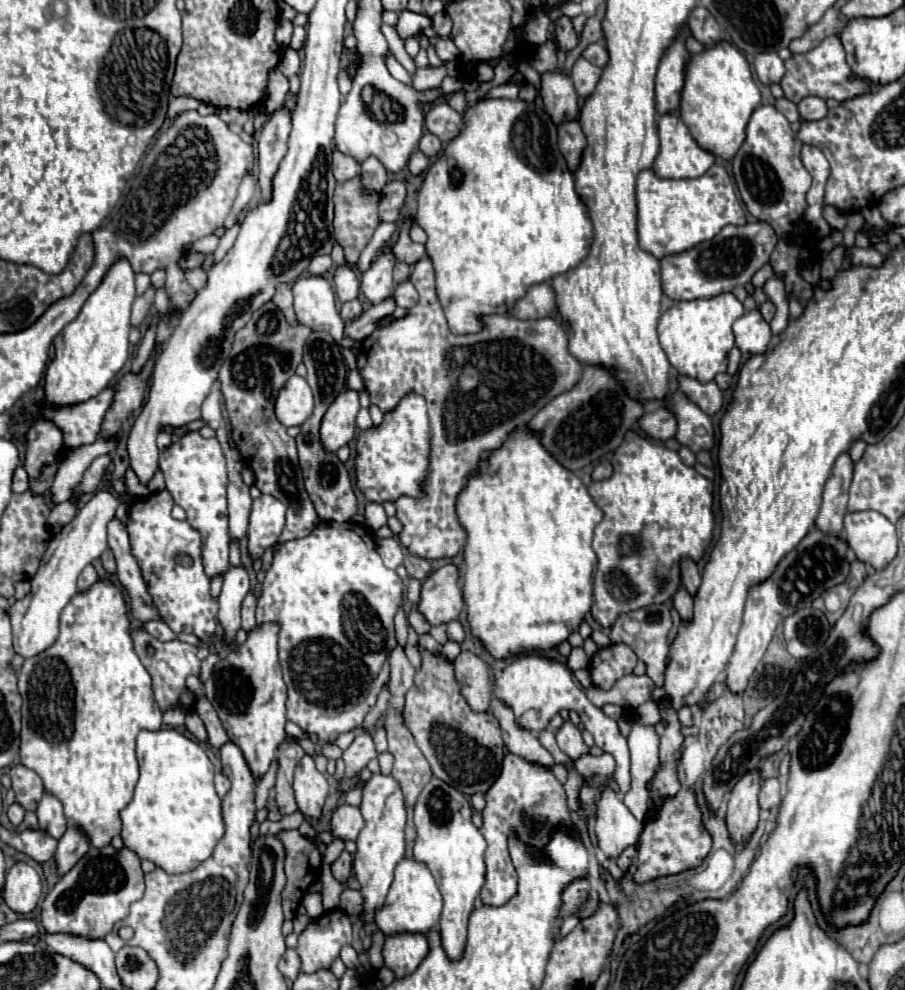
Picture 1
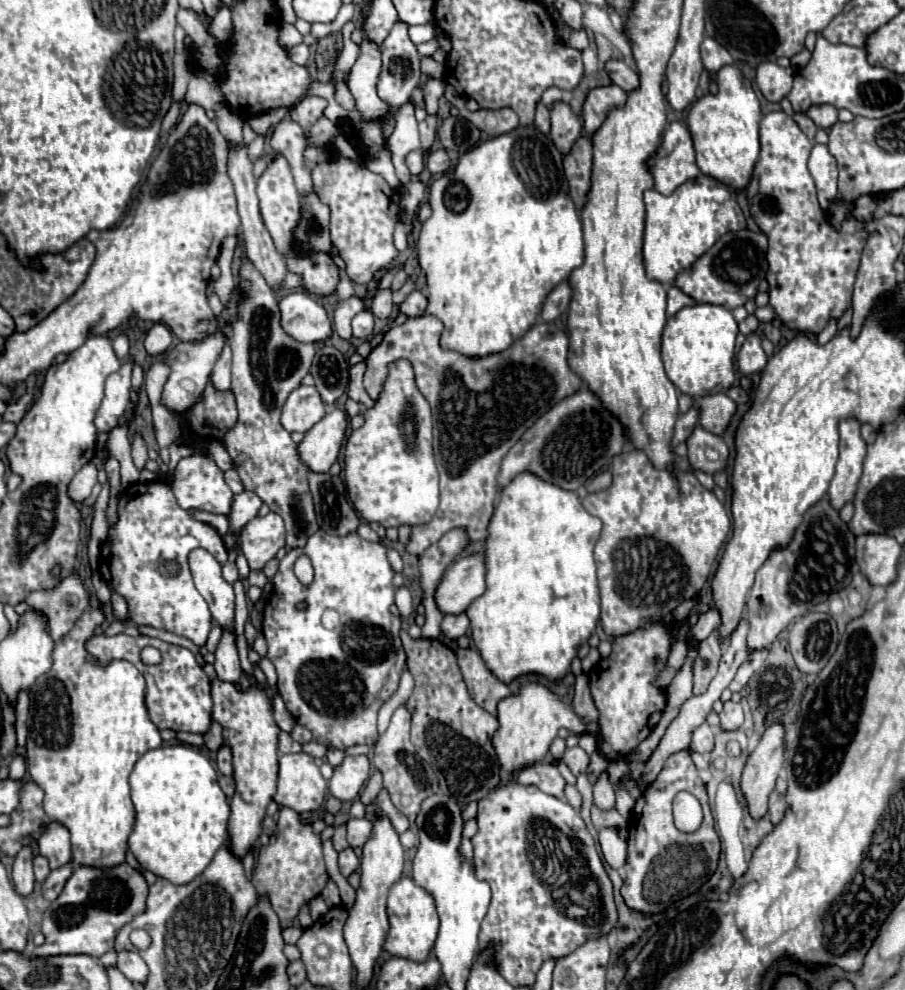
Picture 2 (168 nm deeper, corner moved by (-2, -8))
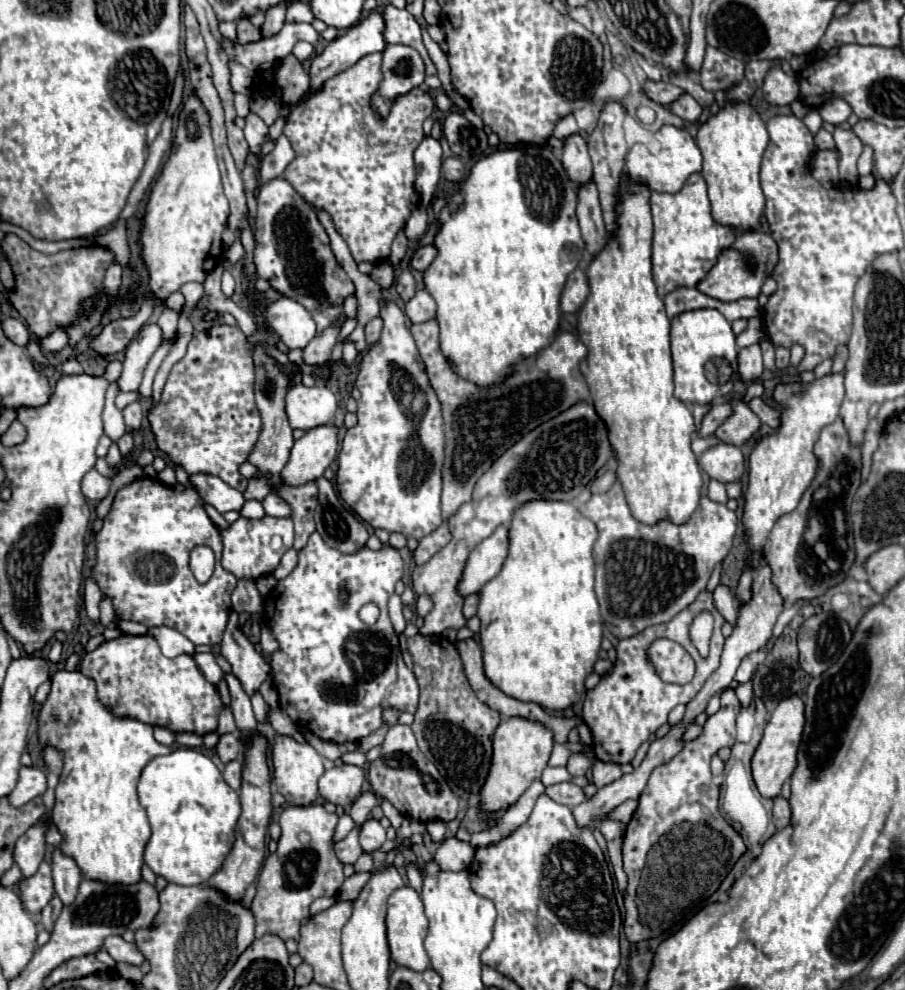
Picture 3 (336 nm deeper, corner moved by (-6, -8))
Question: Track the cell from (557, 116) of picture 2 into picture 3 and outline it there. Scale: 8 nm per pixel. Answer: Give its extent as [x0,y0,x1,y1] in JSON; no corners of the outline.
[562,135,592,185]

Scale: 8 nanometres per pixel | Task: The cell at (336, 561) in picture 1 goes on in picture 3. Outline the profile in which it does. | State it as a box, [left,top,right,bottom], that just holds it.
[264,531,418,743]

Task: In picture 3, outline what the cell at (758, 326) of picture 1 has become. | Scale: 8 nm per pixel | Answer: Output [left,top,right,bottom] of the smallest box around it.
[738,345,764,383]

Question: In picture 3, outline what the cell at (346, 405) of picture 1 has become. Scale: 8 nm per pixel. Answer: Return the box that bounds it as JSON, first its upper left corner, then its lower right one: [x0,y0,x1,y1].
[280,425,338,487]

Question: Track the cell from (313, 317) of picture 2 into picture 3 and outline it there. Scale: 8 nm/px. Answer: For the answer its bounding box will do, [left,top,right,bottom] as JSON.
[264,297,316,349]

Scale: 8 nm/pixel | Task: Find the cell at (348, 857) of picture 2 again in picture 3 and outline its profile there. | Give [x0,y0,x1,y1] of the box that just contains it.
[334,827,362,863]

